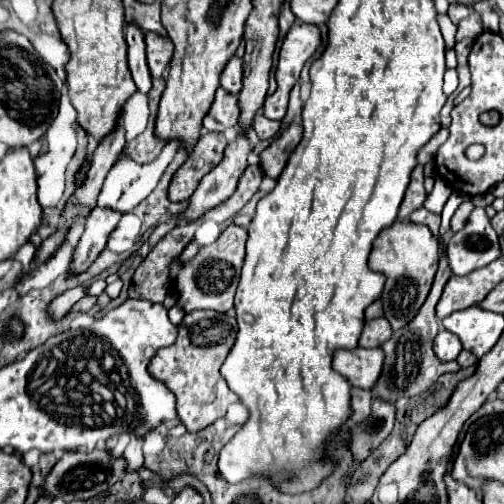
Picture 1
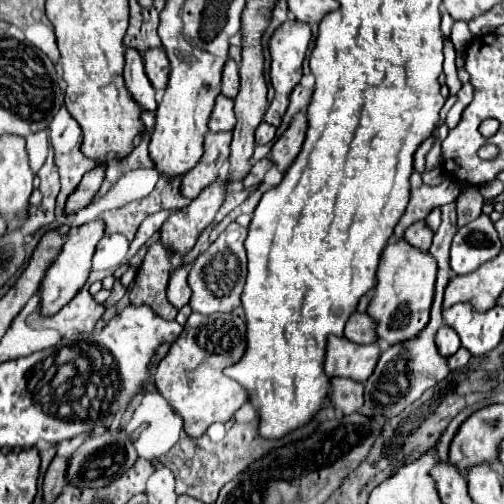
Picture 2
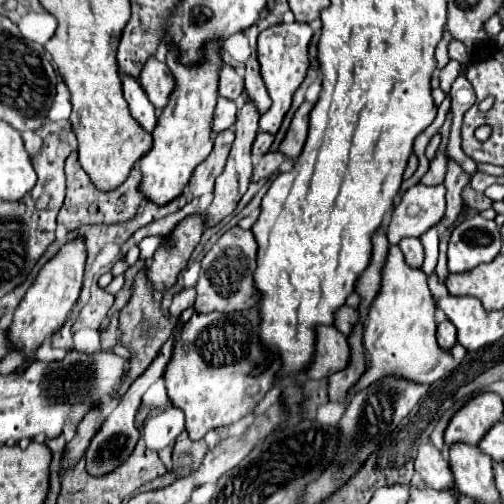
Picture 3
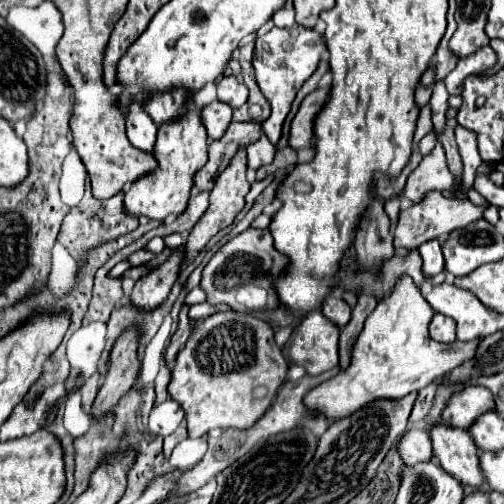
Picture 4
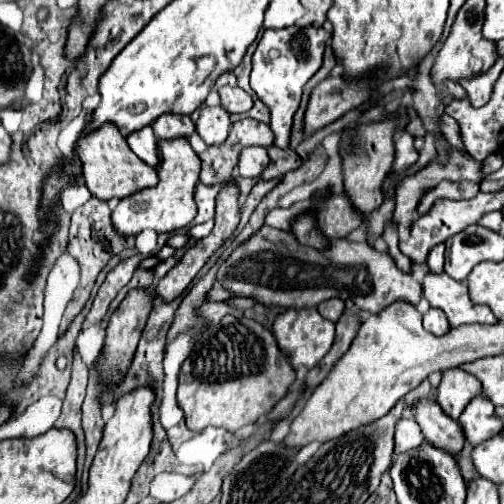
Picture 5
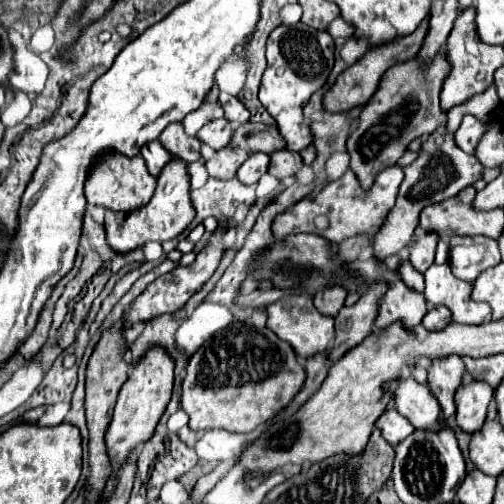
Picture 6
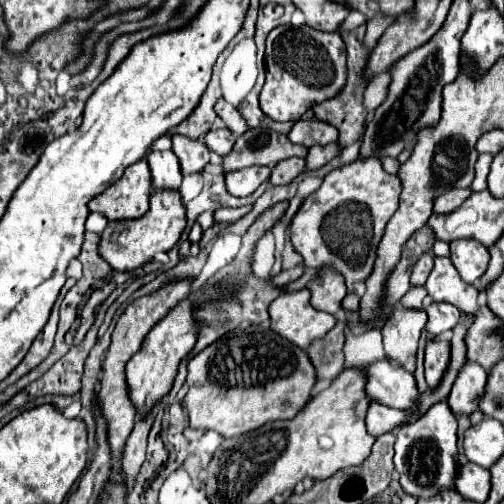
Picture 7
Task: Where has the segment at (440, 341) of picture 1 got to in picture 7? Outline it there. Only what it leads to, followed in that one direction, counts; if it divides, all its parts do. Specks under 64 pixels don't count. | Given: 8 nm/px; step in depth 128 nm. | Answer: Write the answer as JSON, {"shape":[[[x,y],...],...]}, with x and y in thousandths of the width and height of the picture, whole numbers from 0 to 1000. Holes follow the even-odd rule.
{"shape":[[[861,599],[857,607],[845,611],[845,619],[849,619],[845,655],[857,663],[877,663],[881,655],[893,655],[913,631],[909,611],[897,603],[885,603],[885,599],[873,599],[873,603]]]}

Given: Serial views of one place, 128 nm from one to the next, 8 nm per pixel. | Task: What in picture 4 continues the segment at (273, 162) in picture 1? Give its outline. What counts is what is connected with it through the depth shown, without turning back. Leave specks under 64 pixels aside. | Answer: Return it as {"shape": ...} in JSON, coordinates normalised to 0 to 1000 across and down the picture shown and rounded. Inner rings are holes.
{"shape":[[[623,179],[619,187],[611,187],[603,194],[603,202],[595,206],[591,226],[579,238],[575,250],[575,294],[595,298],[595,294],[611,294],[619,282],[619,266],[623,266],[623,234],[635,222],[635,214],[643,210],[651,194],[651,179]]]}

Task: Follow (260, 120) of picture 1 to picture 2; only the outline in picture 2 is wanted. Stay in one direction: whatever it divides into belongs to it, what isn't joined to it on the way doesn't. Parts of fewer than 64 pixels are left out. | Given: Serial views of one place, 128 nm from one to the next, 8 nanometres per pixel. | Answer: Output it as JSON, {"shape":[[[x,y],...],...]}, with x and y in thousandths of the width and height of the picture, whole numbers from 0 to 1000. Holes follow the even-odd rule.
{"shape":[[[520,242],[508,258],[508,286],[532,286],[544,278],[544,270],[548,270],[548,254],[540,246]]]}

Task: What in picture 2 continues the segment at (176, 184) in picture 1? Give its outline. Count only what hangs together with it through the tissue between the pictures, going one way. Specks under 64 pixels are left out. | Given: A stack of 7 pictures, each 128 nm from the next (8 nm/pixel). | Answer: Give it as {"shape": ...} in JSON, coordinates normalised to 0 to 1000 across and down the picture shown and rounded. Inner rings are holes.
{"shape":[[[413,262],[409,266],[405,306],[397,321],[361,349],[357,381],[369,393],[385,397],[401,381],[401,373],[413,369],[433,349],[440,325],[456,310],[456,278],[460,278],[456,262],[429,262],[429,266]]]}

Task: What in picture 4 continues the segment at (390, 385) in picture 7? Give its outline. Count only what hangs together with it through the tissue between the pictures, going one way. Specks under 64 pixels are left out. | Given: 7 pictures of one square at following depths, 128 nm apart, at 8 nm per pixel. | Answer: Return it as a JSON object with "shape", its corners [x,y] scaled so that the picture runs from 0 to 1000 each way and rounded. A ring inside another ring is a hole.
{"shape":[[[869,841],[857,857],[857,889],[865,917],[893,940],[940,972],[960,960],[960,940],[952,937],[952,905],[948,889],[933,865],[913,849],[893,849],[885,841]]]}

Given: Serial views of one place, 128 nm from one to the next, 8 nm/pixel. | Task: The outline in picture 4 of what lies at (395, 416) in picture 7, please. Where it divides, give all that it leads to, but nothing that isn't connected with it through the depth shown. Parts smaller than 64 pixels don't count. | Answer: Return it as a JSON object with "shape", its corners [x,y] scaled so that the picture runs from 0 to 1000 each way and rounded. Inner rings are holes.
{"shape":[[[833,849],[806,853],[802,865],[794,869],[790,889],[806,925],[857,913],[857,873],[845,853],[833,853]]]}

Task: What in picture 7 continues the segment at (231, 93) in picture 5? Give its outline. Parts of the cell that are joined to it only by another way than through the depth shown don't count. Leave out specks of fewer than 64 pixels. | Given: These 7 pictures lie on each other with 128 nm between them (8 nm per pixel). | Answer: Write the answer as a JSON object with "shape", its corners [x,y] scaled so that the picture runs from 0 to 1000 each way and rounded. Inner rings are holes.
{"shape":[[[437,194],[433,202],[429,202],[429,226],[448,242],[448,250],[468,266],[468,270],[476,270],[480,262],[488,262],[492,258],[492,246],[488,246],[488,238],[480,234],[480,226],[456,206],[456,202],[448,202],[444,194]]]}

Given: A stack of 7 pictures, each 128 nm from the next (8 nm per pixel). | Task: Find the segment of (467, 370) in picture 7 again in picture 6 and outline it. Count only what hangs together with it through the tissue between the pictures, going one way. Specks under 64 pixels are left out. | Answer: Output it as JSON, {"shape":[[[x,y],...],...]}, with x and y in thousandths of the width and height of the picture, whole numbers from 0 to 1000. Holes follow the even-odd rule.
{"shape":[[[948,754],[921,762],[905,778],[905,841],[929,857],[948,857],[964,837],[968,802],[980,790],[980,774]]]}

